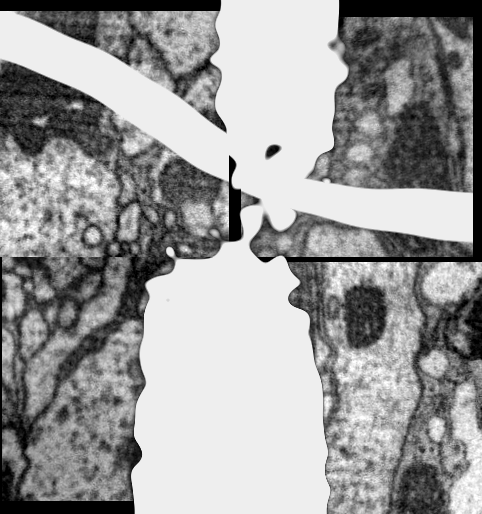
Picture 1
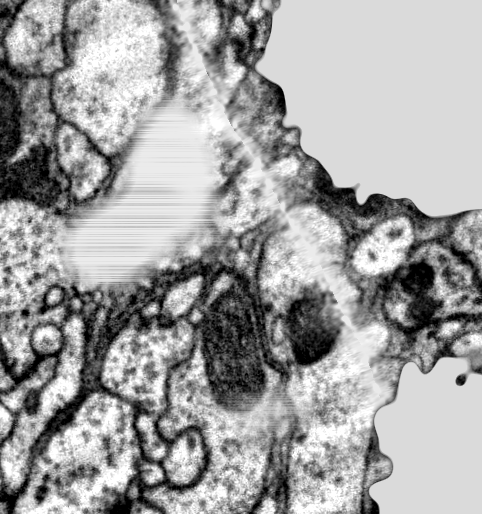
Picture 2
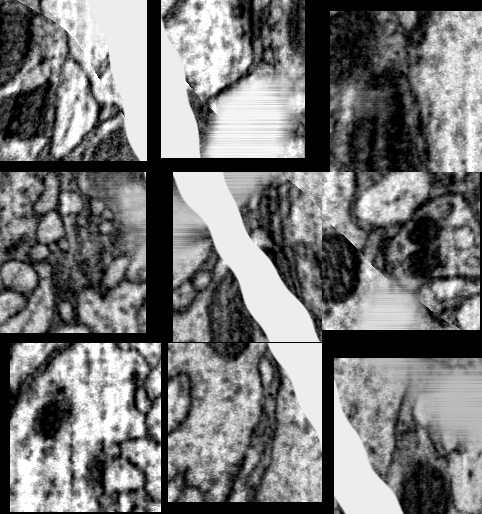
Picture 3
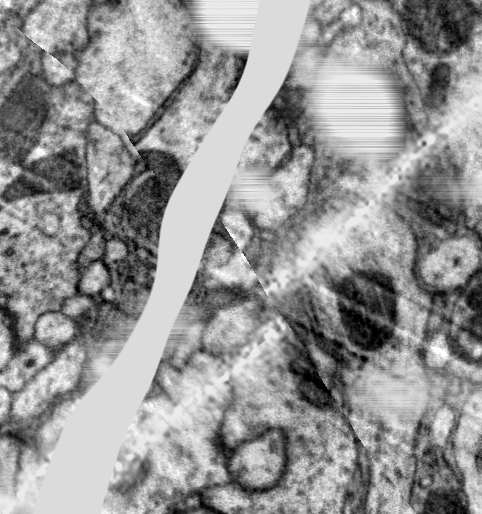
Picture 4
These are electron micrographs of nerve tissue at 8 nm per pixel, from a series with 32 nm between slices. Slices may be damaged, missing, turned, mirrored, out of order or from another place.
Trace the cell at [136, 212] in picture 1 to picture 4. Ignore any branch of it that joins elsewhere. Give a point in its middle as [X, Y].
[97, 277]

